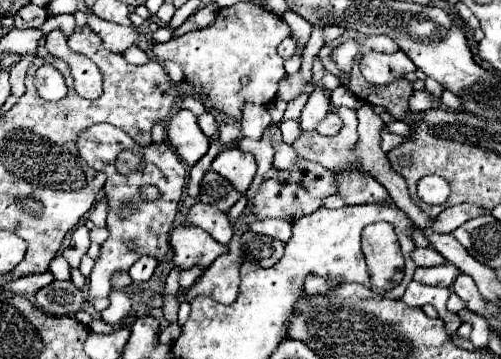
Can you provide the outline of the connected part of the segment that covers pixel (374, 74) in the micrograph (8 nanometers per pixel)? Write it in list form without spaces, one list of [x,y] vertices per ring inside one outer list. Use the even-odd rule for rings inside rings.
[[[375,53],[362,55],[360,71],[370,85],[386,85],[396,79],[402,79],[410,71],[416,71],[416,65],[406,57],[406,53]]]

